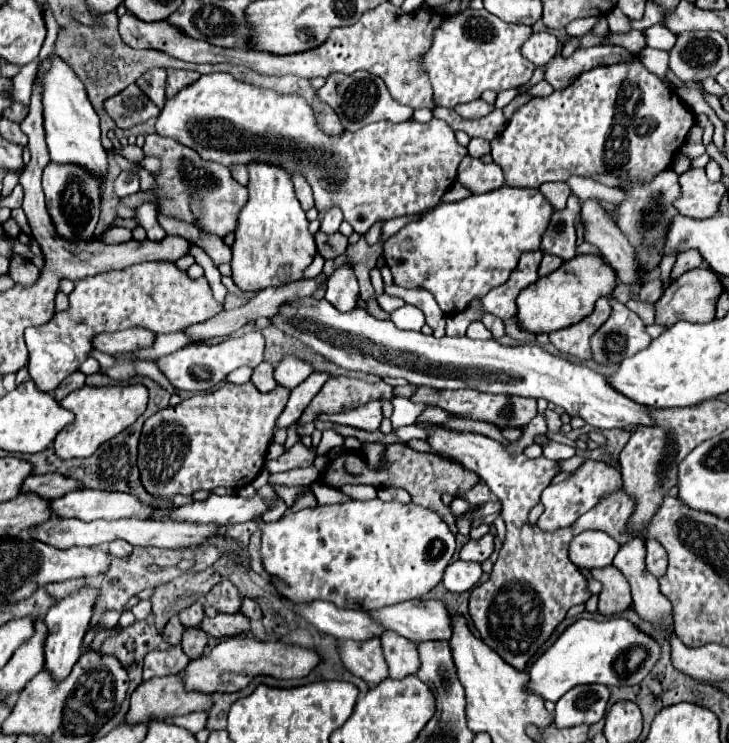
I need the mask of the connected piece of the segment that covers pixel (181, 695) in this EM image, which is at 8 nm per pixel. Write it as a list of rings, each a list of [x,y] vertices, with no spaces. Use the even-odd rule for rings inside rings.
[[[181,674],[163,676],[163,678],[151,678],[151,680],[143,682],[143,684],[131,694],[131,708],[129,708],[129,712],[127,712],[125,722],[143,722],[143,718],[163,718],[163,720],[169,720],[169,718],[173,718],[173,716],[209,710],[211,706],[213,706],[211,694],[187,690],[185,684],[183,684]]]

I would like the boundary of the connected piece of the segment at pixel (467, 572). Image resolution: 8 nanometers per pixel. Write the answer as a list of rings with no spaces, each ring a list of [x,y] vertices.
[[[457,560],[447,566],[445,576],[443,576],[443,584],[449,592],[467,592],[479,582],[481,576],[483,576],[481,564]]]

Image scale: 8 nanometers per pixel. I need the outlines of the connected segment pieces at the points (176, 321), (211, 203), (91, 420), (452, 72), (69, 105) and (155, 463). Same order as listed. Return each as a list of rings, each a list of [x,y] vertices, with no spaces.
[[[143,262],[129,266],[125,270],[111,270],[107,274],[97,274],[91,278],[83,278],[75,284],[75,290],[69,296],[69,310],[57,312],[51,322],[39,328],[25,330],[25,344],[29,348],[29,380],[43,392],[53,392],[69,374],[73,374],[87,354],[93,350],[91,338],[101,332],[117,332],[127,328],[147,328],[151,332],[183,332],[193,324],[205,322],[217,316],[223,306],[213,298],[213,292],[203,278],[191,280],[185,272],[181,272],[173,262]]]
[[[157,134],[147,136],[143,150],[147,156],[157,156],[161,160],[161,174],[155,176],[159,182],[159,190],[155,190],[155,196],[161,202],[163,214],[193,224],[193,214],[189,210],[189,204],[195,202],[203,210],[201,224],[209,234],[225,238],[229,232],[237,230],[237,218],[241,208],[247,204],[249,194],[245,186],[233,180],[233,176],[225,166],[215,166],[215,162],[203,162],[199,154],[195,154],[195,150],[179,144],[177,140]]]
[[[131,384],[127,388],[123,386],[83,386],[69,396],[65,396],[59,402],[63,408],[71,410],[75,414],[75,420],[65,426],[55,442],[53,452],[59,460],[71,460],[71,458],[89,458],[103,442],[111,440],[125,428],[129,428],[147,408],[147,388],[141,384]]]
[[[469,8],[447,18],[441,28],[435,30],[433,46],[423,56],[423,66],[431,78],[437,106],[455,108],[457,104],[477,100],[483,90],[501,92],[527,84],[535,66],[531,66],[531,62],[527,62],[519,50],[529,36],[531,26],[507,24],[487,10]]]
[[[53,58],[51,72],[43,78],[43,116],[45,116],[45,132],[47,132],[47,146],[51,152],[51,160],[59,164],[77,164],[93,178],[101,180],[101,194],[103,182],[109,174],[107,152],[101,146],[101,132],[99,132],[99,116],[93,110],[87,92],[83,90],[83,82],[71,74],[71,68],[61,62],[61,58]]]
[[[251,382],[247,384],[225,384],[224,386],[183,400],[177,406],[167,406],[145,420],[143,432],[139,438],[139,456],[137,468],[141,474],[143,488],[163,500],[171,500],[175,494],[191,496],[197,490],[213,490],[225,484],[239,484],[227,488],[243,488],[253,482],[253,478],[265,466],[267,442],[271,438],[271,430],[275,428],[275,420],[283,412],[289,398],[289,390],[277,386],[269,394],[261,394]]]

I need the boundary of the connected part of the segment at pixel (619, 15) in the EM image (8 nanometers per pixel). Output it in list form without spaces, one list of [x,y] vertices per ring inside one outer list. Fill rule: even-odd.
[[[613,8],[613,10],[607,14],[607,22],[609,30],[612,33],[626,33],[631,30],[629,18],[625,16],[619,8]]]

